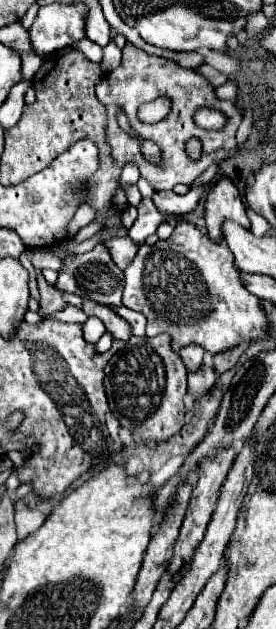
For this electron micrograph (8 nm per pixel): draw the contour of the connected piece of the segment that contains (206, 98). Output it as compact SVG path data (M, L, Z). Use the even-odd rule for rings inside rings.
M126 42L124 46L124 56L122 56L122 64L112 70L110 74L106 74L98 84L96 84L96 96L98 100L106 106L108 112L108 126L106 126L106 140L110 146L110 156L112 160L124 168L126 164L136 164L140 170L140 176L146 178L150 182L150 186L154 190L172 190L176 184L192 184L210 164L218 164L222 160L228 158L228 154L232 150L238 148L236 142L236 130L242 122L242 110L238 108L236 102L230 100L220 100L216 96L216 88L194 68L182 68L178 62L170 60L170 58L162 58L162 56L152 56L146 54L144 50L136 48L134 44ZM158 96L168 96L172 98L172 112L168 114L168 118L164 118L158 124L144 124L138 120L138 106L144 102L150 102ZM122 106L128 122L134 130L134 136L130 138L130 134L126 134L118 122L116 122L116 108ZM200 106L208 106L208 108L216 108L222 110L228 116L228 124L224 130L202 130L194 124L192 116ZM188 138L200 138L202 140L202 158L198 162L188 160L186 152L184 152L184 142ZM142 140L152 140L154 144L160 146L162 152L162 160L158 164L150 162L144 158L140 144Z

